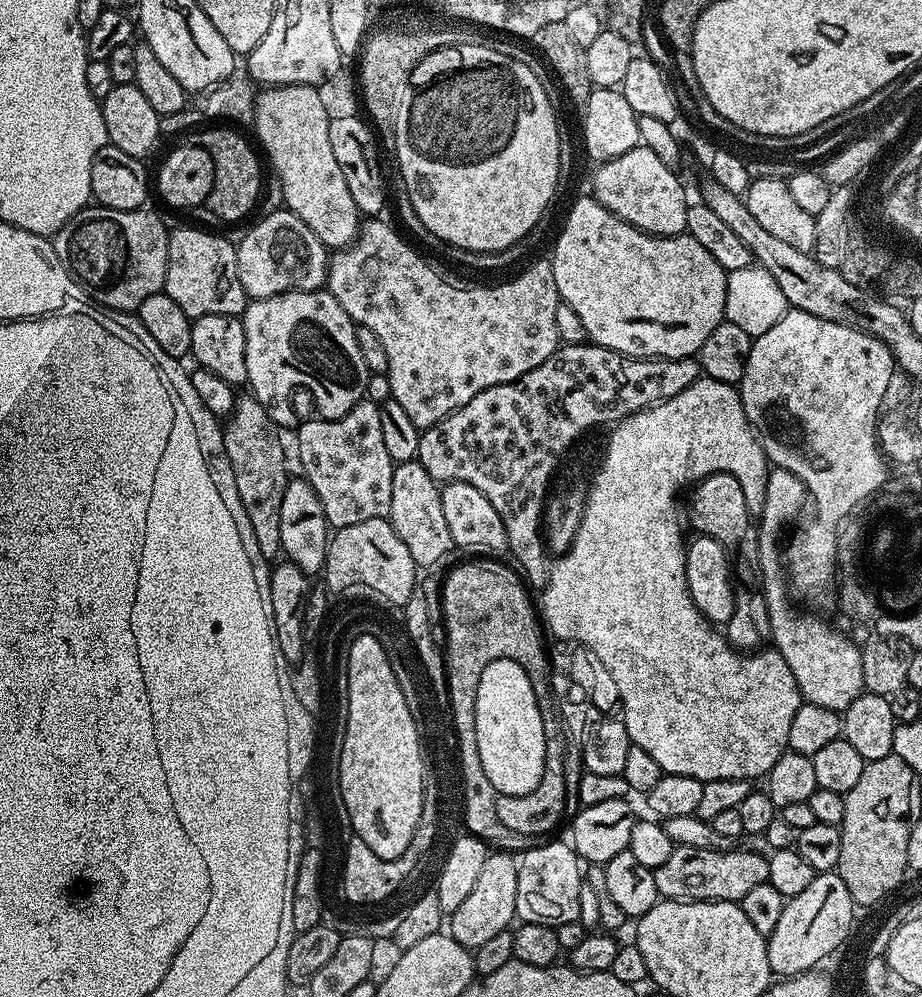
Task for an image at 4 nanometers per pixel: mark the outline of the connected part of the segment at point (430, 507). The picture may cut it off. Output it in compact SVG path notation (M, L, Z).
M419 459L402 462L392 470L392 489L390 490L390 510L387 519L391 520L398 538L406 542L410 558L418 566L436 564L454 545L450 530L446 527L446 518L442 515L441 485L420 465Z

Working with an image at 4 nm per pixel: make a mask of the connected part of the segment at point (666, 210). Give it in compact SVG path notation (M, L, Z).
M637 146L618 158L603 161L597 168L600 169L592 180L590 192L597 202L610 210L610 214L651 236L679 236L684 232L689 197L684 197L680 176L667 167L654 151Z

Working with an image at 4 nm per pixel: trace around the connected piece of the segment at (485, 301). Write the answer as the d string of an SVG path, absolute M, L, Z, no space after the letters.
M365 219L355 241L331 253L326 265L326 288L338 298L338 306L346 310L353 324L370 326L381 340L386 350L391 399L406 410L418 430L439 424L454 410L466 406L470 398L482 394L482 390L522 378L522 374L534 370L534 366L542 366L542 362L561 347L554 314L558 314L562 301L554 282L554 270L547 259L493 288L459 288L443 280L395 227L392 229L382 221Z

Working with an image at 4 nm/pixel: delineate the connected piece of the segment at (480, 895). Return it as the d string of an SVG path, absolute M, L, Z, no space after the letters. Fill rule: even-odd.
M489 851L485 864L482 866L482 875L478 877L478 882L474 890L458 906L458 910L450 913L446 920L447 931L457 940L463 948L474 950L482 946L482 942L487 942L489 938L494 938L494 934L502 934L513 927L512 920L517 919L516 899L518 898L518 870L516 869L518 860L508 852Z

